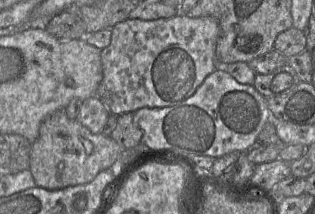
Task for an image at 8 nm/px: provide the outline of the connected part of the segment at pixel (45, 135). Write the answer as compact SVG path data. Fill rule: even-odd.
M57 111L40 126L39 135L32 143L29 170L36 187L48 190L87 184L101 171L114 168L123 149L110 136L94 134L77 119L70 119L64 111Z

